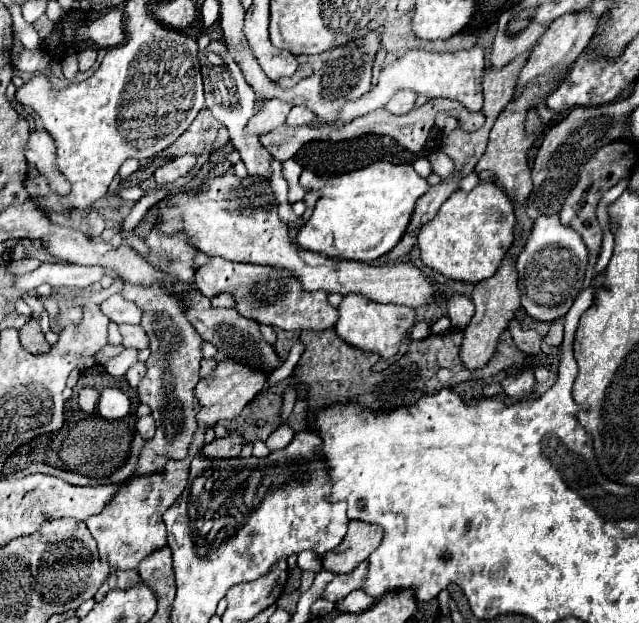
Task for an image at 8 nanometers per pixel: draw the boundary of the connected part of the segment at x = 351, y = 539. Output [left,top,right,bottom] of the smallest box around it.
[322,521,384,573]

